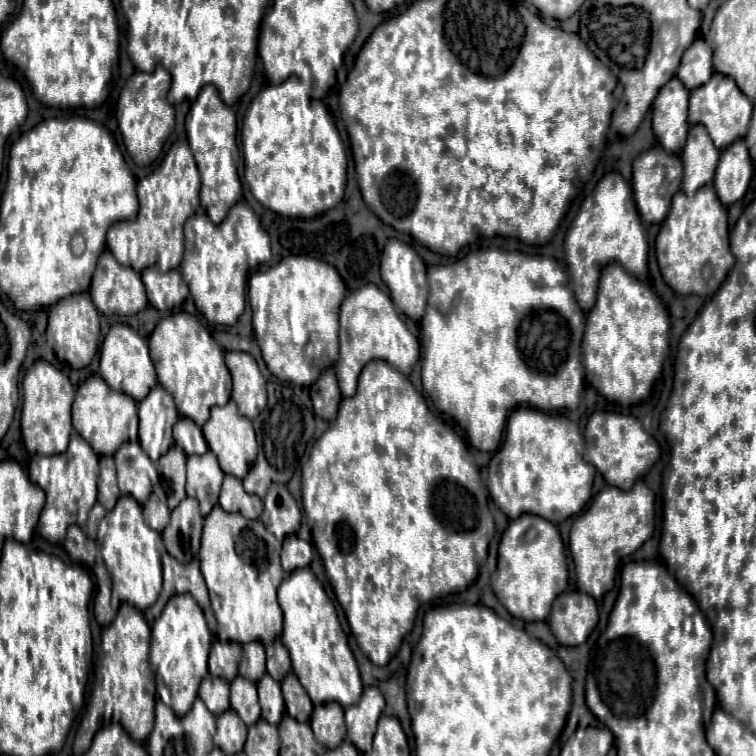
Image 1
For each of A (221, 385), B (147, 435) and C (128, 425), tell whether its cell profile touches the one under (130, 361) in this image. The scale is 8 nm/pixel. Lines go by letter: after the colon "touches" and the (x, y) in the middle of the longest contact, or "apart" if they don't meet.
A: touches (152, 361)
B: touches (148, 392)
C: touches (116, 390)

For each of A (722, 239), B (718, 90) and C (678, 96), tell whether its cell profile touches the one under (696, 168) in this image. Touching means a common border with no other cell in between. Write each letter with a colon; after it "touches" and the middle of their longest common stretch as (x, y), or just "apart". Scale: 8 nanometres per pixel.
A: touches (696, 192)
B: touches (708, 134)
C: touches (685, 139)

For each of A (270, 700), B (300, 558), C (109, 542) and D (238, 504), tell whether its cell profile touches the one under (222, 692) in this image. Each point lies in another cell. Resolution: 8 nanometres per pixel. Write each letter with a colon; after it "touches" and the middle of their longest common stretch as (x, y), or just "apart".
A: apart
B: apart
C: apart
D: apart

